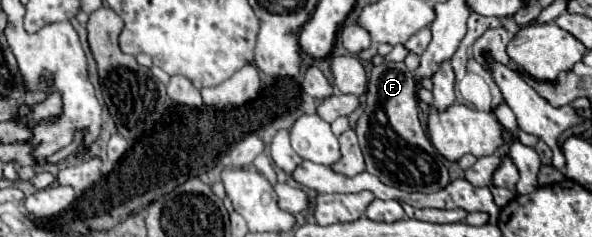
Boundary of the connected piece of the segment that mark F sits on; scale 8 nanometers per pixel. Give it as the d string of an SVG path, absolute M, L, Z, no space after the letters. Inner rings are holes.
M403 62L373 66L371 82L367 82L365 110L355 124L355 132L365 156L365 170L383 184L421 194L433 194L447 186L447 166L419 122L415 78Z

